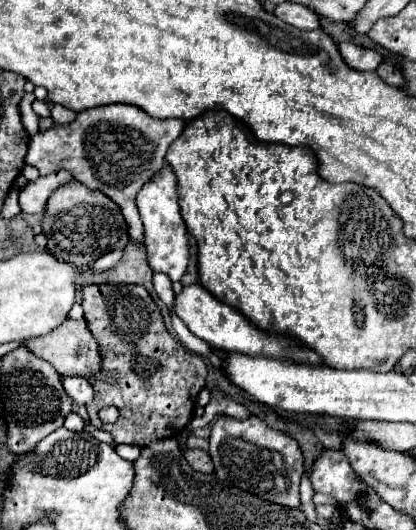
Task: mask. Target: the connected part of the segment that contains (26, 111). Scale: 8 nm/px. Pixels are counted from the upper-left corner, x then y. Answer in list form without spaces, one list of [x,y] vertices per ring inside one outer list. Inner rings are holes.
[[[25,94],[19,102],[19,108],[21,108],[21,120],[23,120],[23,126],[29,130],[29,136],[35,136],[39,130],[39,116],[33,112],[31,108],[31,102],[35,100],[33,94]]]

